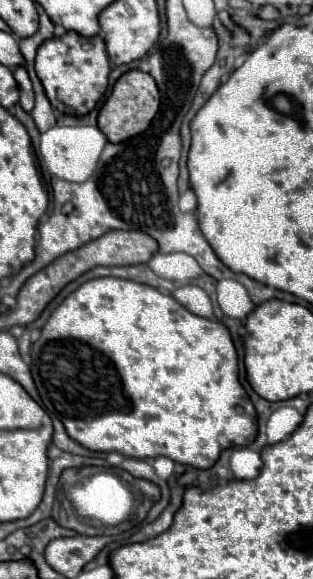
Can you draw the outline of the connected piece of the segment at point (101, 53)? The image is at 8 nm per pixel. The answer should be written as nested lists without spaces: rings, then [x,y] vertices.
[[[65,32],[61,38],[51,38],[43,42],[37,50],[35,58],[35,72],[41,78],[47,98],[51,104],[63,114],[83,116],[95,108],[95,104],[103,98],[107,90],[107,76],[109,76],[109,56],[101,36],[85,38],[77,32]]]

